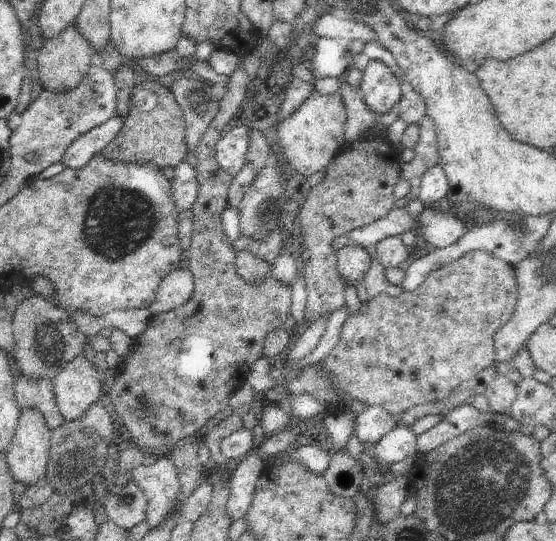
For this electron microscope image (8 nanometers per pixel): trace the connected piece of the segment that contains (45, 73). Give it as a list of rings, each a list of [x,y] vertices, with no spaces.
[[[75,24],[66,27],[53,39],[46,40],[39,52],[36,62],[41,87],[43,90],[61,95],[71,93],[80,84],[80,81],[86,76],[92,56],[95,54],[91,49],[91,44],[83,37],[83,34],[80,34]]]

